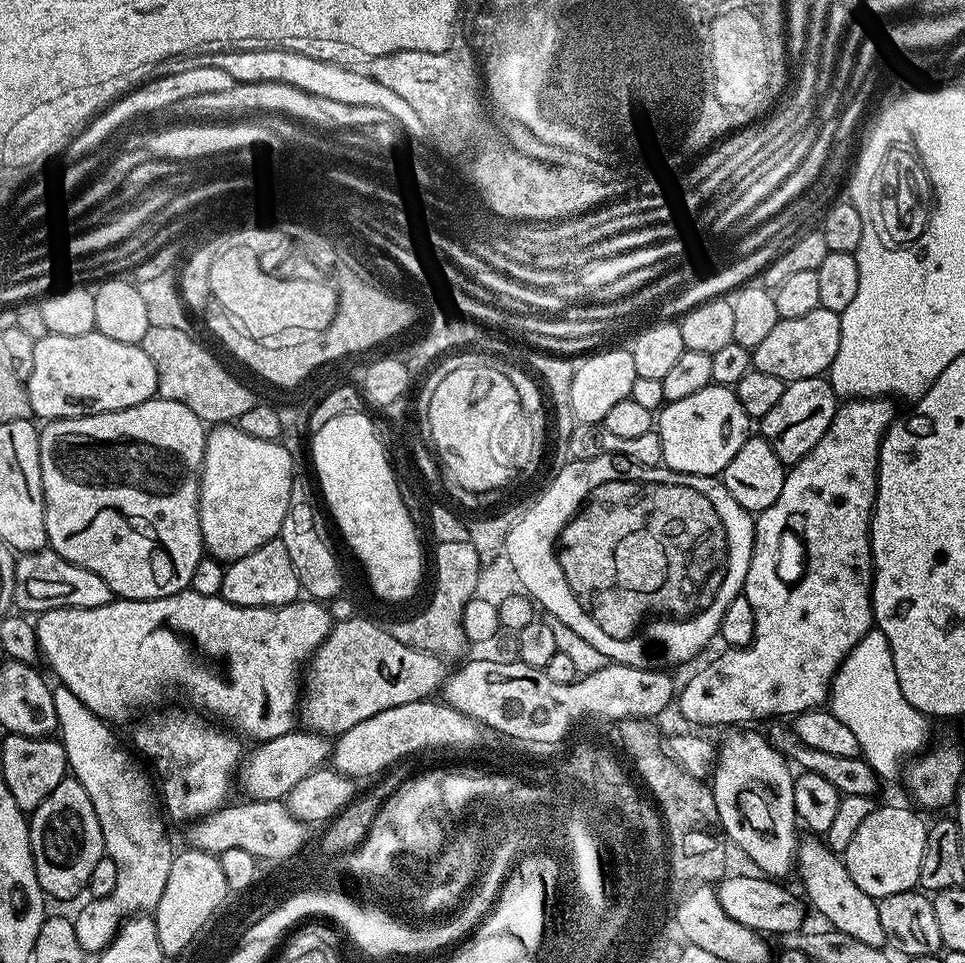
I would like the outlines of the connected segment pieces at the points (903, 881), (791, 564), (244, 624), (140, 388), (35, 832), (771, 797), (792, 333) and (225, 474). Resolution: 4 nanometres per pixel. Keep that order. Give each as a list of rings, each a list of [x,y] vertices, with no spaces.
[[[876,806],[866,822],[854,830],[854,838],[850,838],[850,846],[846,846],[842,859],[858,890],[870,897],[879,898],[910,892],[919,885],[928,824],[919,816],[921,813],[916,812],[911,812],[908,808]]]
[[[848,398],[837,407],[834,418],[830,422],[830,426],[826,430],[826,434],[822,434],[822,438],[818,438],[818,446],[814,446],[814,450],[810,450],[810,454],[806,454],[806,458],[802,458],[796,464],[791,465],[787,469],[784,481],[782,482],[782,494],[778,494],[778,498],[774,498],[774,502],[766,511],[759,513],[755,517],[754,527],[756,529],[756,537],[752,543],[752,557],[750,558],[750,566],[748,573],[744,579],[743,595],[750,602],[750,606],[754,606],[754,638],[748,644],[747,648],[728,648],[724,650],[721,656],[716,656],[709,662],[705,668],[700,668],[678,692],[678,704],[680,700],[680,712],[692,724],[732,724],[728,726],[748,726],[751,720],[771,721],[773,718],[784,718],[780,716],[788,716],[787,718],[795,718],[801,712],[809,712],[812,708],[819,708],[827,701],[828,693],[832,690],[832,679],[836,676],[836,671],[840,668],[840,663],[847,658],[850,650],[854,650],[854,646],[865,636],[867,632],[872,631],[874,621],[872,618],[872,509],[876,506],[876,475],[880,469],[880,443],[884,440],[884,436],[888,432],[888,428],[893,420],[897,419],[898,412],[892,409],[893,401],[888,398]]]
[[[185,590],[178,594],[170,594],[166,598],[154,598],[153,600],[126,600],[113,598],[106,606],[94,606],[93,608],[55,608],[49,612],[41,612],[35,617],[36,641],[40,647],[43,663],[52,667],[52,672],[57,676],[59,683],[78,698],[78,702],[85,704],[95,716],[109,722],[124,719],[128,712],[135,708],[144,708],[155,700],[160,700],[171,688],[184,688],[184,692],[197,704],[201,713],[209,717],[220,715],[222,719],[229,720],[241,737],[249,736],[252,742],[273,740],[282,734],[293,731],[298,724],[298,701],[302,695],[302,669],[312,659],[318,646],[328,637],[328,632],[334,623],[334,616],[327,612],[323,603],[312,598],[297,599],[295,604],[283,604],[281,608],[243,608],[226,602],[219,595],[207,596],[191,590]]]
[[[95,330],[73,336],[41,335],[34,346],[34,366],[26,378],[32,416],[41,416],[44,422],[138,406],[157,395],[157,382],[154,362],[139,344],[118,342]]]
[[[74,778],[58,782],[50,798],[46,798],[46,802],[31,813],[28,833],[34,870],[45,897],[72,900],[79,892],[83,893],[90,882],[94,865],[106,853],[102,826],[98,826],[98,814],[94,814],[94,802],[90,802],[86,790],[82,790],[82,782]]]
[[[732,730],[721,744],[710,773],[710,787],[718,806],[718,818],[725,837],[728,836],[744,851],[744,856],[753,864],[757,873],[769,878],[782,878],[794,868],[798,847],[798,821],[794,810],[794,772],[789,761],[768,742],[767,735],[752,730]]]
[[[818,307],[802,314],[802,318],[780,319],[765,340],[751,349],[752,367],[785,382],[824,376],[831,369],[834,354],[838,354],[839,341],[840,313]]]
[[[222,424],[213,427],[207,433],[204,441],[204,465],[198,469],[200,478],[200,529],[202,530],[202,538],[204,539],[205,553],[211,559],[221,562],[231,562],[242,558],[246,554],[250,554],[254,550],[258,550],[258,546],[262,546],[266,542],[277,539],[282,530],[282,518],[286,518],[286,506],[290,506],[290,490],[292,489],[292,481],[294,473],[292,473],[292,456],[283,448],[283,443],[275,440],[263,440],[262,438],[250,438],[250,434],[246,434],[232,424]]]

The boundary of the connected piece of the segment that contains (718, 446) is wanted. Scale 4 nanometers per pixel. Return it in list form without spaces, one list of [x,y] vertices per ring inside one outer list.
[[[707,384],[698,394],[690,394],[687,398],[678,398],[678,402],[667,402],[658,413],[658,431],[662,442],[662,464],[665,468],[673,468],[675,472],[685,472],[695,476],[719,477],[724,468],[742,450],[742,442],[750,435],[750,419],[742,402],[731,387],[722,384]]]

